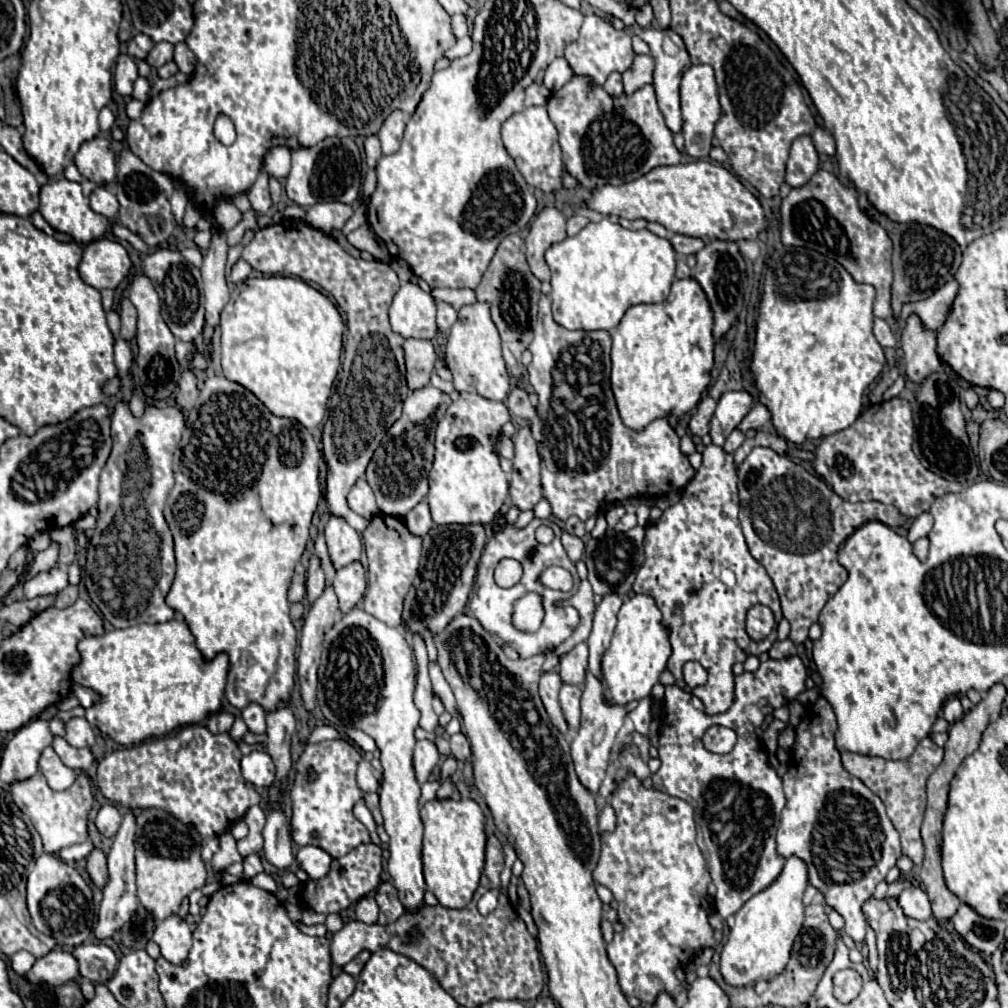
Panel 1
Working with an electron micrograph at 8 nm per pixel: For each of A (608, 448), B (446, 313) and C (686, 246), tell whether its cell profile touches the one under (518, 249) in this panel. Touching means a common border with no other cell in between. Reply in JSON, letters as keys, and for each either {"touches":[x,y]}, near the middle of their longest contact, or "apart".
{"A":{"touches":[536,322]},"B":"apart","C":"apart"}

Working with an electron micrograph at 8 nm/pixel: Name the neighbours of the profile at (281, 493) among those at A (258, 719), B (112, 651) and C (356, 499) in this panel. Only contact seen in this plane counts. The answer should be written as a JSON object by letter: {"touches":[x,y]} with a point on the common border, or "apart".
{"A":{"touches":[257,703]},"B":{"touches":[203,656]},"C":"apart"}

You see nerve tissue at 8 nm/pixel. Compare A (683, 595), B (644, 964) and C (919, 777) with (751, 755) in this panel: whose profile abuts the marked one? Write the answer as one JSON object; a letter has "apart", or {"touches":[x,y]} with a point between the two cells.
{"A":{"touches":[733,702]},"B":{"touches":[678,798]},"C":"apart"}

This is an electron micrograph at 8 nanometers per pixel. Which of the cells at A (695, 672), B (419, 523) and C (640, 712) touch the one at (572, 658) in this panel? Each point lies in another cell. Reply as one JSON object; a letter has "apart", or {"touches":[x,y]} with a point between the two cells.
{"A":"apart","B":"apart","C":"apart"}

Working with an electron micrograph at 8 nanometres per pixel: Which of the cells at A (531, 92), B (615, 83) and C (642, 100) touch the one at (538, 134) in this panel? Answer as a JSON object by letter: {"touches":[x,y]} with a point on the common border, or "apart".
{"A":{"touches":[534,105]},"B":"apart","C":{"touches":[557,134]}}

